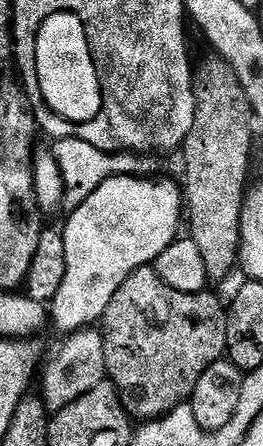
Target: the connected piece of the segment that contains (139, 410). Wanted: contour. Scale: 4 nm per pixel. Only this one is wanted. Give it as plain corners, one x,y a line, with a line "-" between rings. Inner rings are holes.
153,267
138,268
116,290
116,298
108,302
104,317
104,354
106,374
120,394
122,404
135,421
145,422
166,416
176,406
187,403
200,382
200,374
208,370
217,360
227,355
228,326
226,325
227,305
217,300
213,291
181,292
172,290
168,282
156,274

